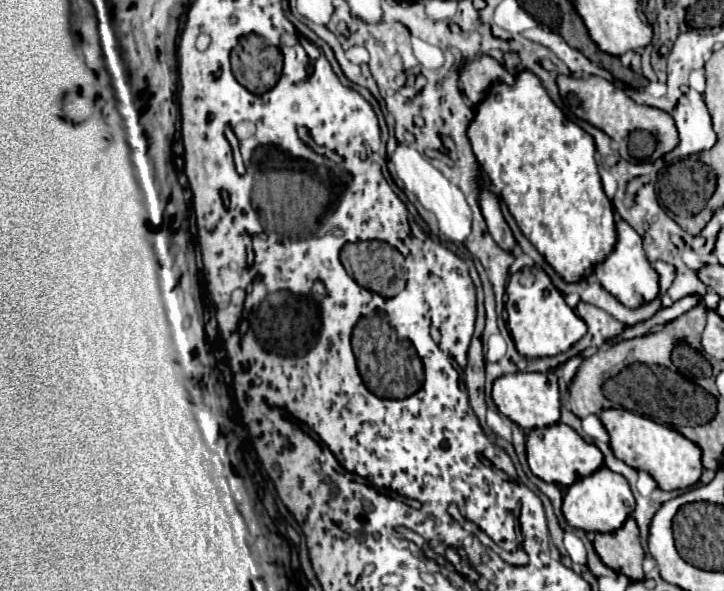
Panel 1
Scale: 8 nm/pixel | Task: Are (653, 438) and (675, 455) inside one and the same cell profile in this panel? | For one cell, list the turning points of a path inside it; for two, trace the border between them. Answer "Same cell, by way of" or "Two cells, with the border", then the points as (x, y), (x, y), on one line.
Same cell, by way of (662, 446)

